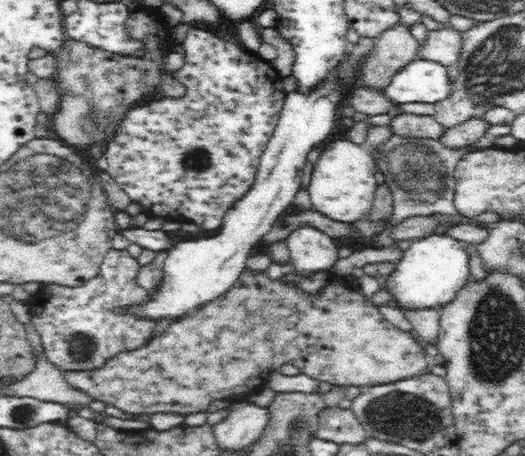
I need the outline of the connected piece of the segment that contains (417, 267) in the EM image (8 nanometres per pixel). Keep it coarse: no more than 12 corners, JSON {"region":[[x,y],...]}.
{"region":[[450,234],[404,245],[385,284],[416,309],[454,301],[472,257]]}

